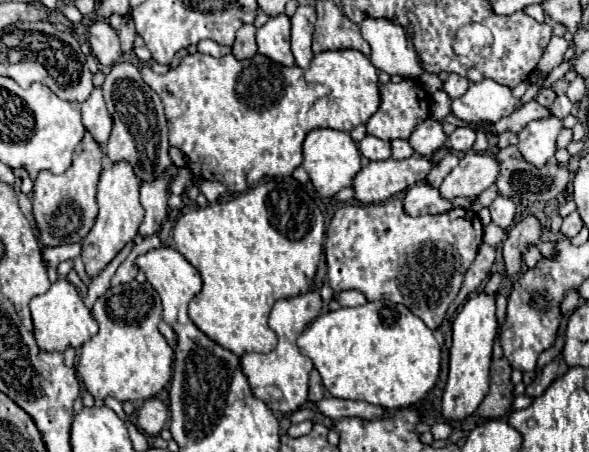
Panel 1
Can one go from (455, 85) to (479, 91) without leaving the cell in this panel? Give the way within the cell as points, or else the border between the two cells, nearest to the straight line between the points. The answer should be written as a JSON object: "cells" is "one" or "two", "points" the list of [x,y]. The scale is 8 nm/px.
{"cells":"two","points":[[451,99],[463,96],[466,93],[466,90],[468,90],[468,88],[470,87],[471,83]]}

